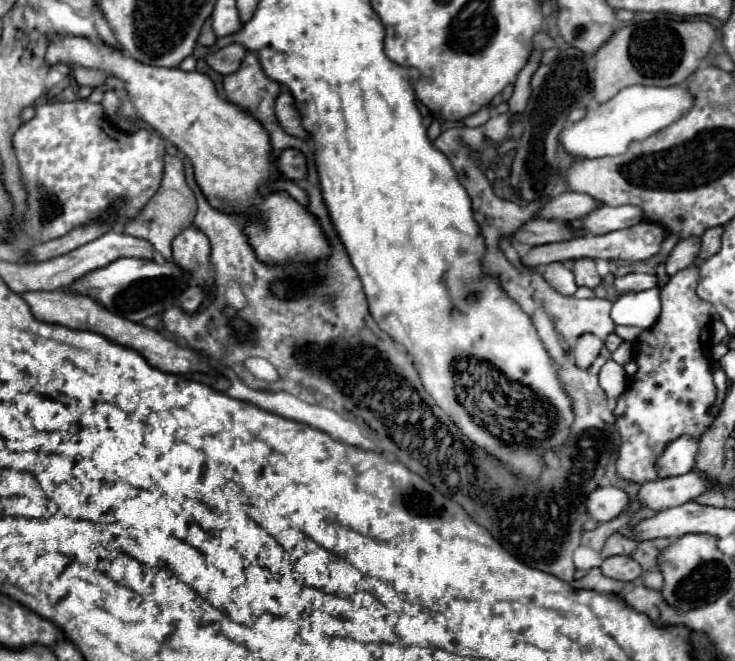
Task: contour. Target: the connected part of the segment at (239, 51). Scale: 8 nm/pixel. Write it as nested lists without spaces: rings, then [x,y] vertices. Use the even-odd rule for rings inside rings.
[[[229,44],[225,48],[221,48],[219,52],[207,56],[207,64],[219,72],[219,74],[233,74],[239,70],[243,58],[245,58],[245,48],[241,44]]]

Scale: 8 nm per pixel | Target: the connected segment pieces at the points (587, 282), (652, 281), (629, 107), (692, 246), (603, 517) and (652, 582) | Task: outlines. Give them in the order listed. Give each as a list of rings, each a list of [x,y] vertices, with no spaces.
[[[581,258],[573,262],[573,272],[575,272],[575,282],[577,286],[587,286],[595,288],[601,284],[601,276],[595,270],[595,260],[591,258]]]
[[[627,274],[627,276],[621,276],[621,278],[615,278],[613,282],[615,290],[621,292],[621,294],[631,294],[631,292],[641,292],[641,290],[649,290],[649,288],[655,288],[657,286],[657,276],[653,274]]]
[[[685,84],[677,86],[629,86],[615,94],[611,100],[599,104],[595,110],[587,110],[585,118],[567,126],[559,140],[567,154],[575,158],[603,158],[625,154],[631,142],[645,140],[657,130],[673,124],[681,114],[693,106],[693,94]]]
[[[691,236],[691,238],[685,238],[685,240],[677,242],[673,252],[667,256],[667,264],[665,264],[667,266],[667,276],[673,276],[675,272],[691,266],[693,260],[697,258],[699,246],[701,246],[701,240],[697,236]]]
[[[601,486],[595,488],[585,496],[585,508],[591,520],[607,522],[615,518],[619,512],[623,512],[629,504],[629,496],[615,488],[615,486]]]
[[[649,570],[649,572],[643,572],[641,580],[643,580],[643,586],[645,586],[645,588],[649,588],[649,590],[661,590],[661,586],[663,586],[663,578],[661,578],[661,572],[657,572],[657,570]]]

